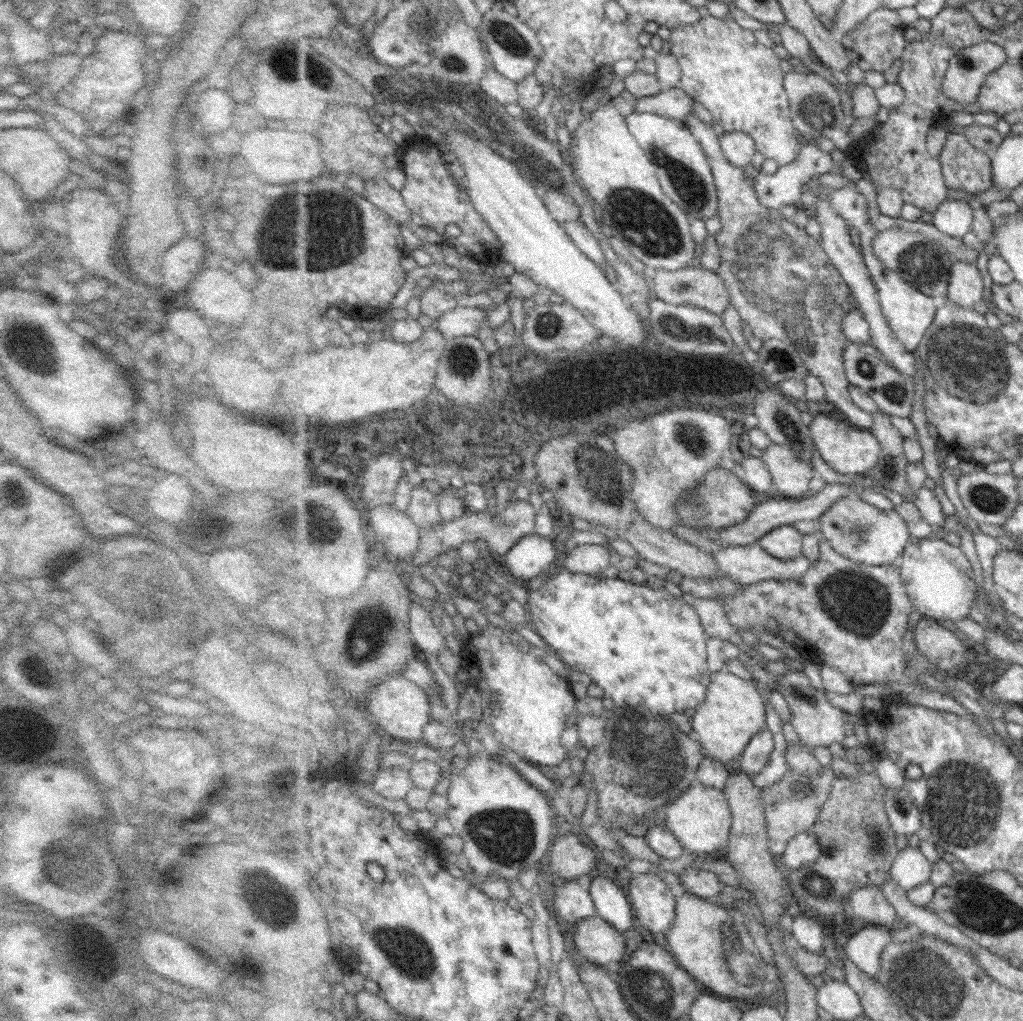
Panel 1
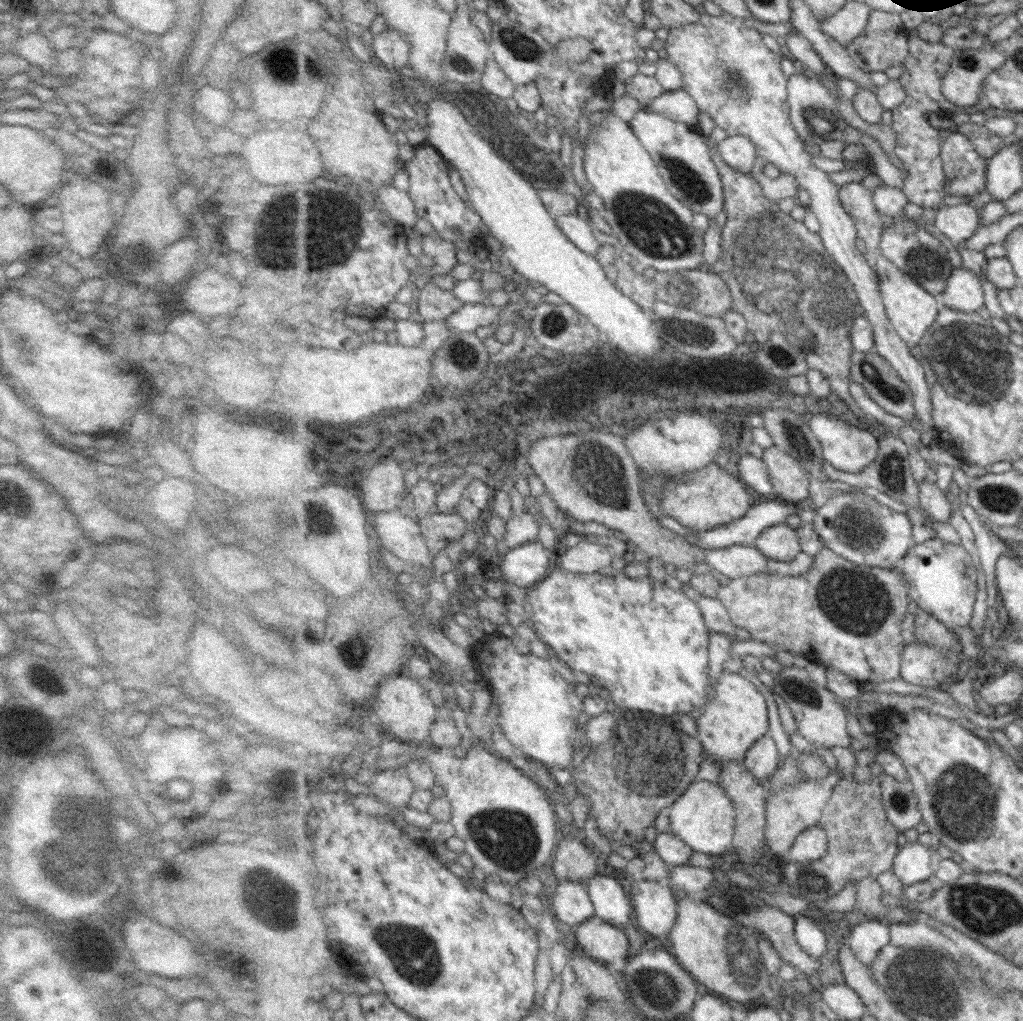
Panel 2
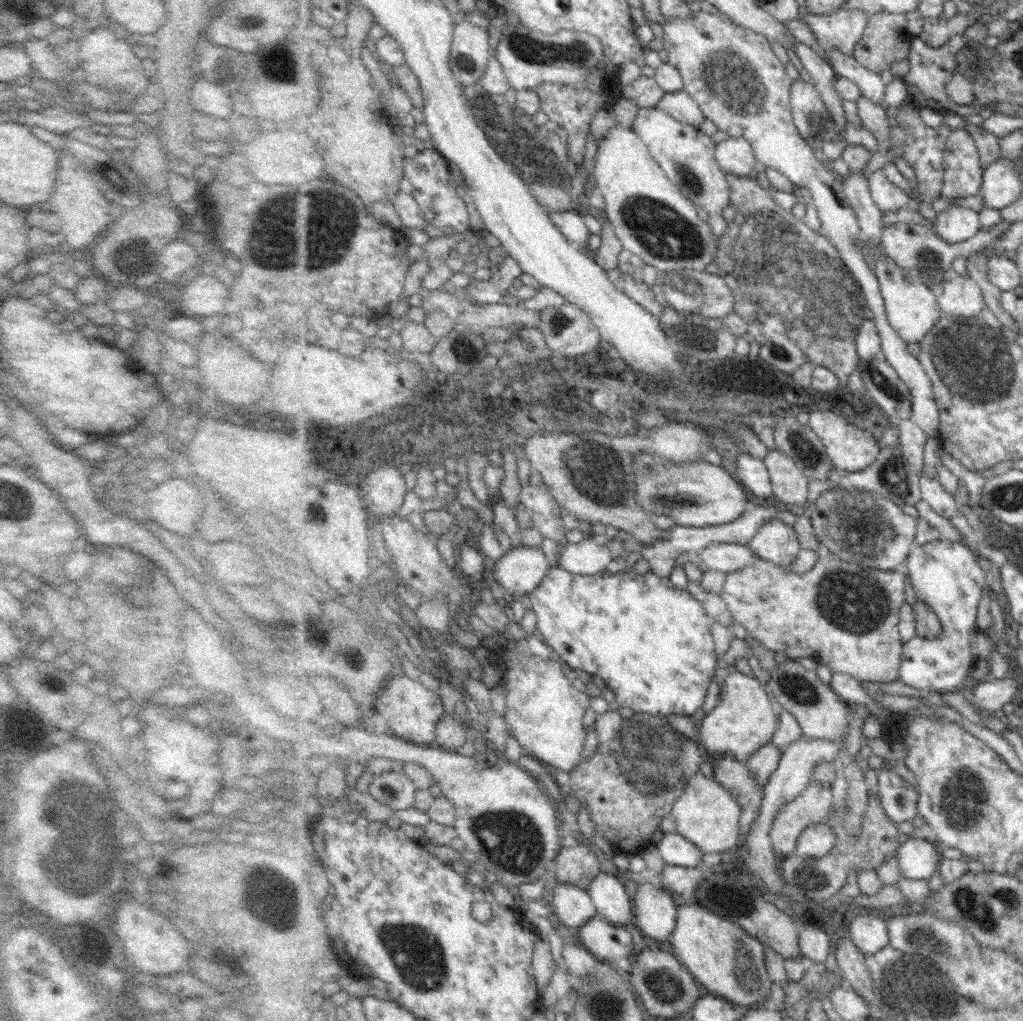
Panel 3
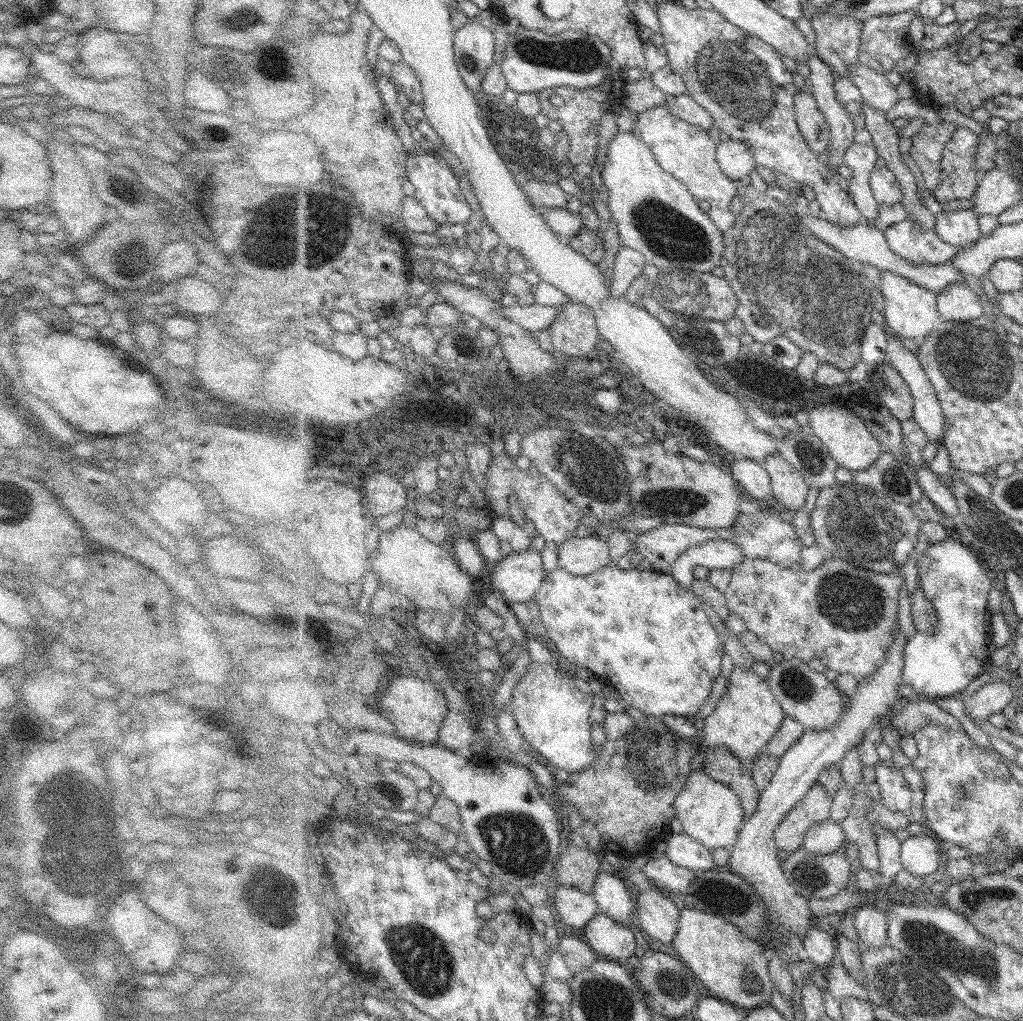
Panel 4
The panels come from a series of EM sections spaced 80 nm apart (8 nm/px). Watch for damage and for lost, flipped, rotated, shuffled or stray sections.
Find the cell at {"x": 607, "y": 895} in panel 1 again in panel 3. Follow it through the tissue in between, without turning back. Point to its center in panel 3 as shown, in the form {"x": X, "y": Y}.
{"x": 612, "y": 900}

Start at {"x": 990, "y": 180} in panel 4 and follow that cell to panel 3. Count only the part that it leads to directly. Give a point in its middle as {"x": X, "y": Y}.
{"x": 1001, "y": 186}

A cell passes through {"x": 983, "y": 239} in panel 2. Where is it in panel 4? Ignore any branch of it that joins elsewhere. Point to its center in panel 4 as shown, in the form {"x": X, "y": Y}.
{"x": 908, "y": 239}

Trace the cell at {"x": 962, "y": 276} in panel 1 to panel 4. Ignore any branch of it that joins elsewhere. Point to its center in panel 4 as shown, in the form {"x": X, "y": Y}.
{"x": 959, "y": 303}

